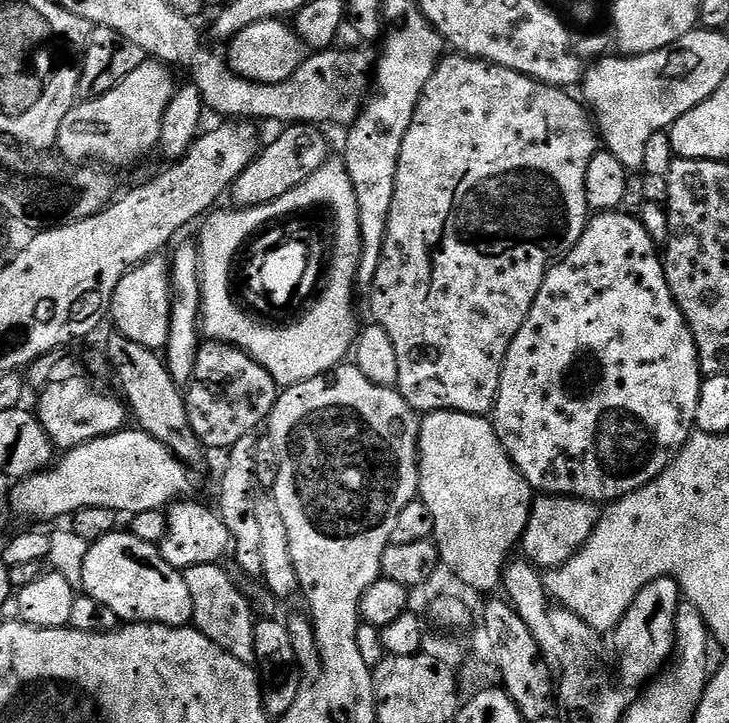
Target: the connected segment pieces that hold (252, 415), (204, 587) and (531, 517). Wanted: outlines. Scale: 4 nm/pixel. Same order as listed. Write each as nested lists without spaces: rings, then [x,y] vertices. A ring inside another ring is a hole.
[[[211,340],[201,343],[198,350],[198,358],[194,362],[194,374],[192,380],[186,386],[185,408],[189,414],[190,426],[194,434],[199,438],[201,445],[205,449],[221,448],[227,450],[233,448],[242,438],[253,435],[256,427],[263,425],[268,417],[272,415],[276,398],[278,395],[278,385],[274,378],[258,361],[250,358],[248,352],[241,348],[235,348],[233,344],[224,344],[220,340]]]
[[[207,564],[185,568],[183,574],[186,590],[192,595],[192,624],[196,631],[226,650],[226,654],[234,654],[243,664],[252,664],[256,660],[254,638],[258,620],[227,571],[220,564]]]
[[[541,495],[533,499],[532,511],[528,513],[528,525],[522,541],[523,555],[537,569],[555,570],[583,548],[596,529],[598,508],[591,500],[578,500],[574,496]]]

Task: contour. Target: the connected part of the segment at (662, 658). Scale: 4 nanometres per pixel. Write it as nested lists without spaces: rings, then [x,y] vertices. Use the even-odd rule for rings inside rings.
[[[663,576],[650,582],[636,595],[630,610],[620,619],[620,624],[610,636],[617,654],[620,655],[621,681],[619,680],[619,683],[625,689],[643,689],[649,681],[659,676],[665,665],[673,659],[678,648],[676,619],[680,614],[681,607],[680,584],[671,576]]]

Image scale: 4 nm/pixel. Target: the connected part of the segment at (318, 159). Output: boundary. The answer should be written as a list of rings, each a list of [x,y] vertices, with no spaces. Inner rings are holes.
[[[289,124],[284,132],[273,144],[268,144],[259,149],[255,158],[238,174],[238,178],[232,183],[230,197],[236,208],[253,208],[254,206],[266,206],[294,190],[294,186],[302,186],[310,174],[324,167],[330,158],[328,152],[328,140],[323,136],[319,127],[311,124]]]

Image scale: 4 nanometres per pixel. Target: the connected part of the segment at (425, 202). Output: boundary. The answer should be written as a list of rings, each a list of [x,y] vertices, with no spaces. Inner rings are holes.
[[[463,54],[445,55],[436,65],[430,82],[426,82],[426,90],[422,90],[410,130],[406,130],[406,138],[402,138],[398,174],[394,178],[394,202],[390,206],[378,274],[370,289],[371,319],[390,334],[394,354],[398,354],[398,391],[417,414],[461,412],[487,417],[491,413],[496,404],[504,359],[514,334],[522,330],[522,322],[526,322],[530,306],[534,306],[534,298],[538,298],[538,290],[542,290],[548,269],[557,260],[564,259],[586,230],[590,219],[586,202],[586,166],[590,166],[590,158],[594,158],[598,151],[598,132],[589,109],[577,97],[576,101],[572,94],[488,60],[476,60]]]

